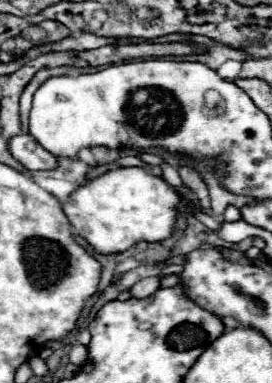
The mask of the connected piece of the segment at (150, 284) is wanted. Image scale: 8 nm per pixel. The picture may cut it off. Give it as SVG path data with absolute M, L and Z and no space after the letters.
M148 277L148 279L138 281L138 283L130 289L130 293L132 293L132 297L136 297L136 299L144 299L144 297L150 297L152 293L156 293L158 287L160 287L160 277Z

